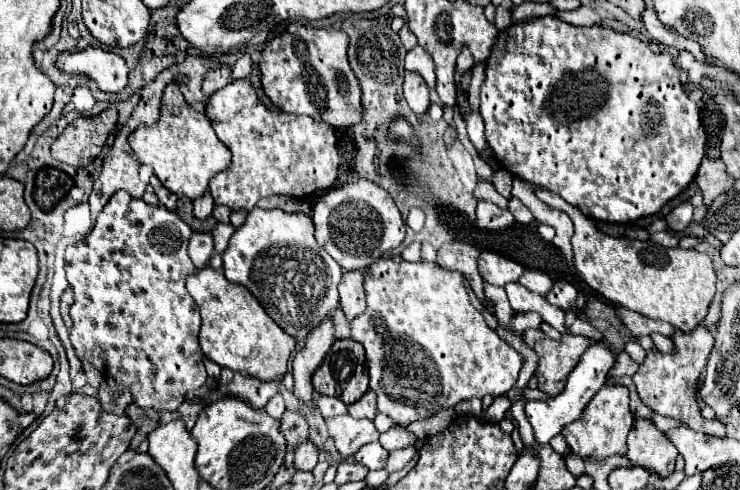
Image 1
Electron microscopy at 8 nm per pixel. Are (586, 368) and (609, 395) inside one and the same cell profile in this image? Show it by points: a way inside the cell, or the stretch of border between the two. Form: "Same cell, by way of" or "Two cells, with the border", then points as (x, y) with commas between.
Two cells, with the border (561, 433), (562, 428), (565, 428), (566, 424), (575, 422), (582, 415), (584, 408), (590, 403), (590, 400), (602, 389), (602, 386), (605, 386)

